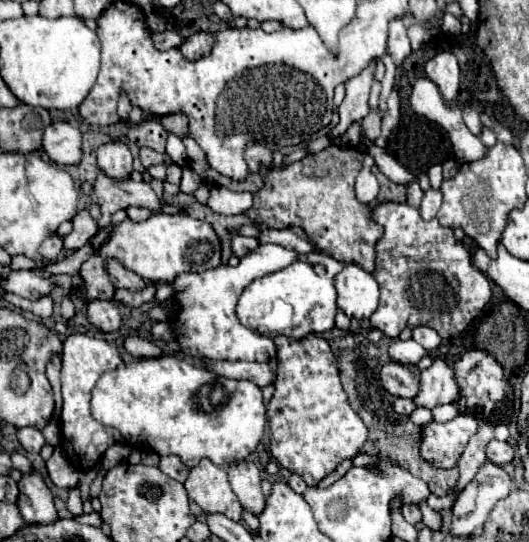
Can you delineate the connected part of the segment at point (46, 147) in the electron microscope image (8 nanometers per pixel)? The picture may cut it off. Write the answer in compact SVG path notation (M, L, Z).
M51 123L43 135L43 151L59 165L79 165L83 157L83 135L71 123Z

